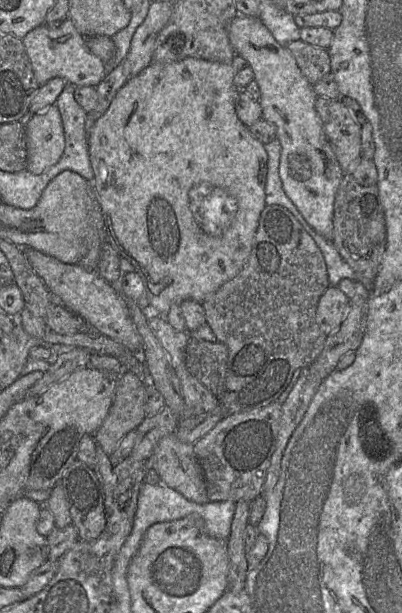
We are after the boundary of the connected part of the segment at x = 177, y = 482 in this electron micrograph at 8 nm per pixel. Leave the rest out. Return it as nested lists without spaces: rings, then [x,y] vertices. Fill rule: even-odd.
[[[176,433],[164,436],[149,459],[158,472],[160,482],[181,493],[188,500],[208,503],[204,472],[192,444],[181,442]]]

